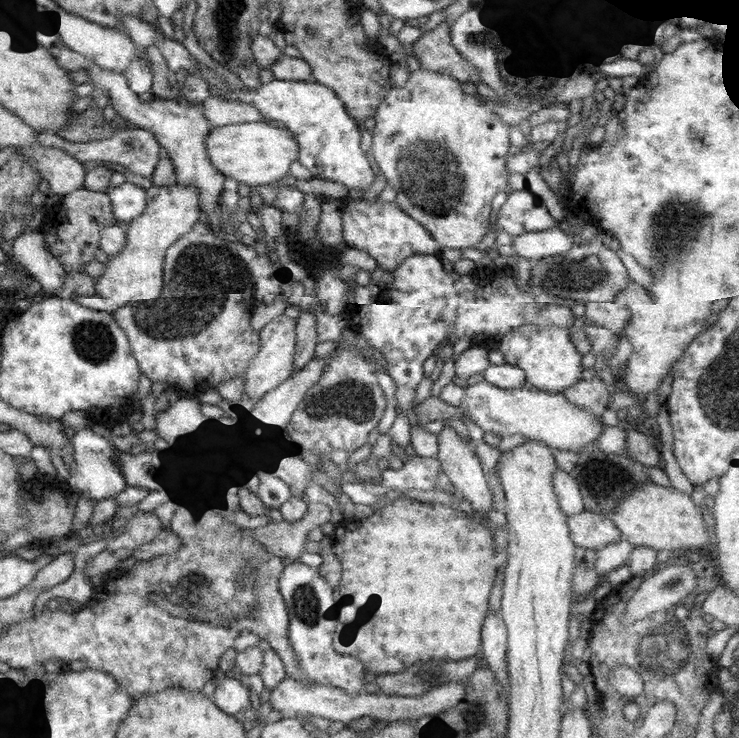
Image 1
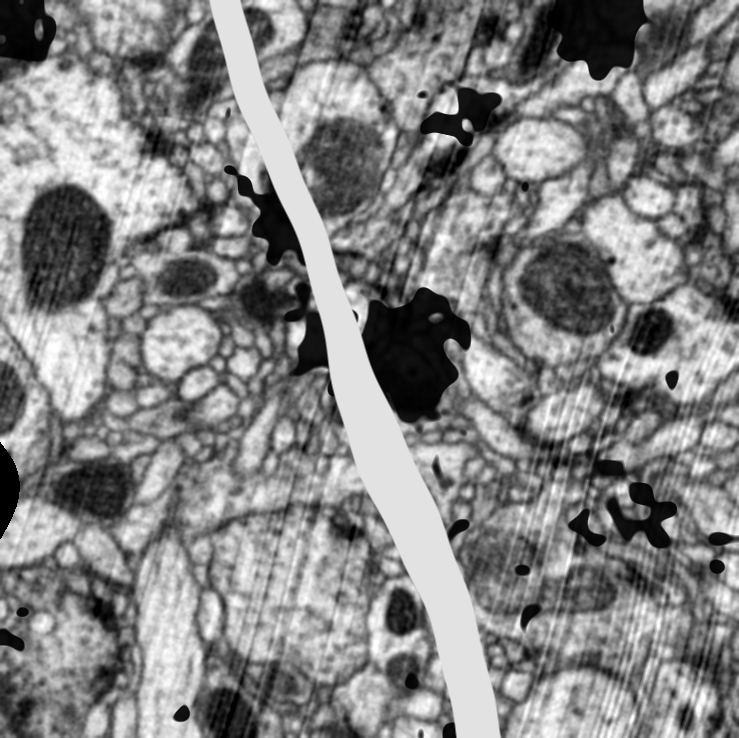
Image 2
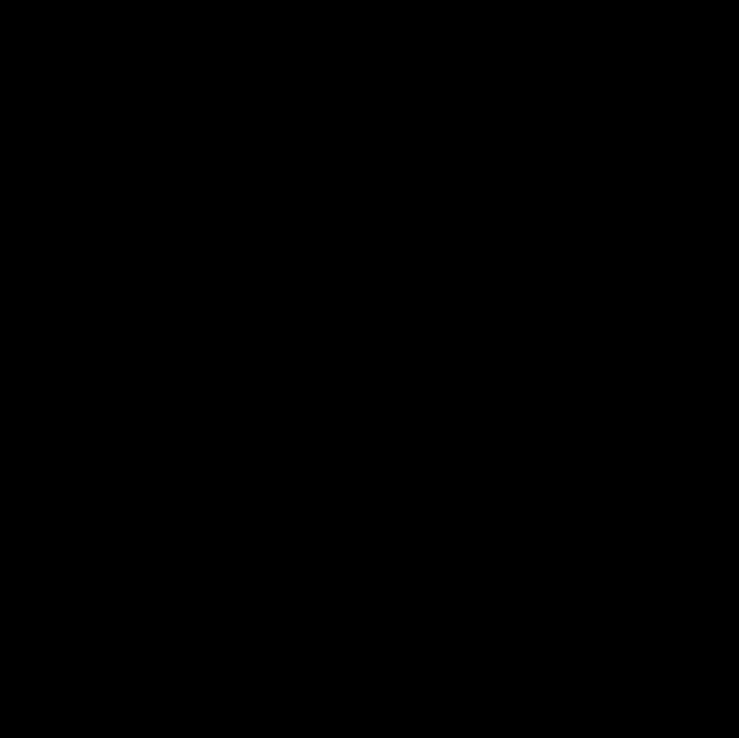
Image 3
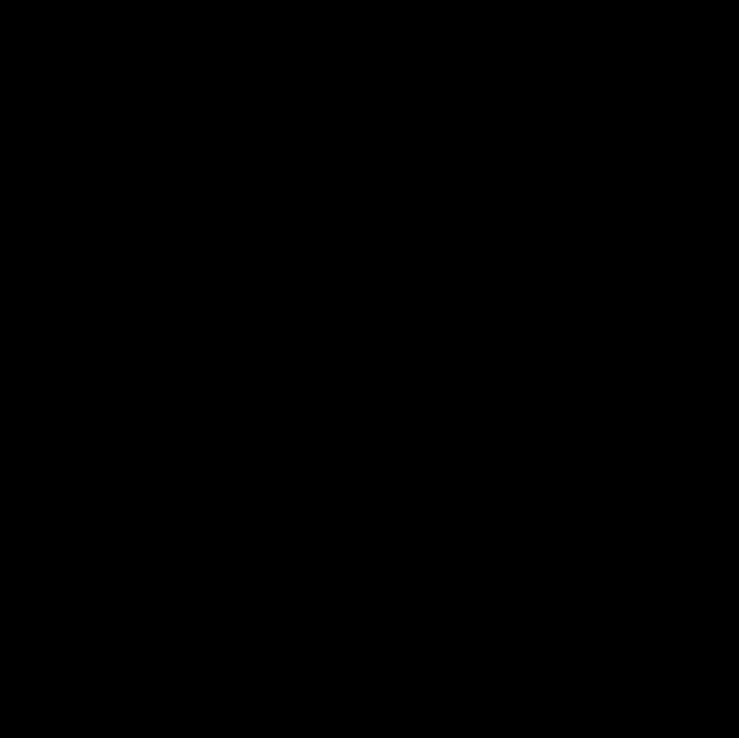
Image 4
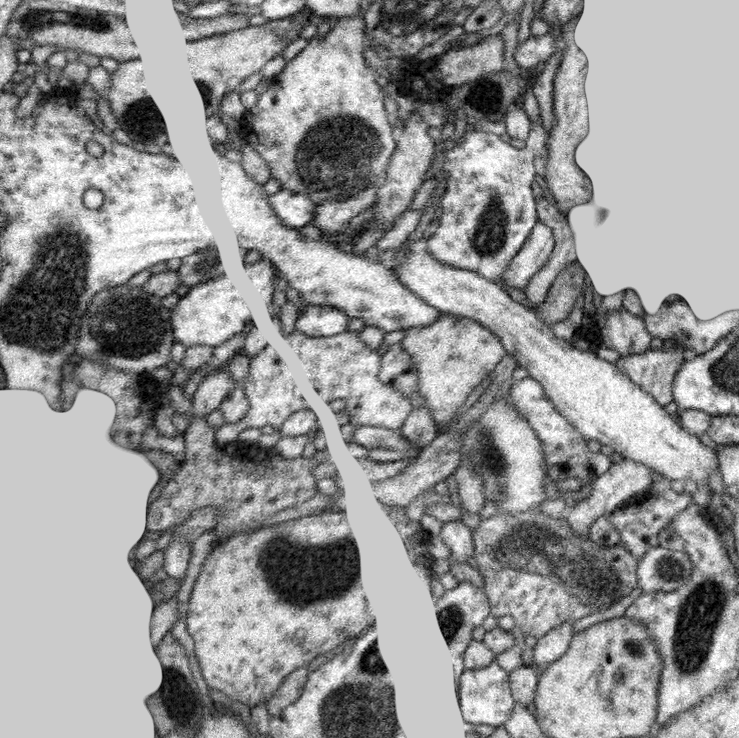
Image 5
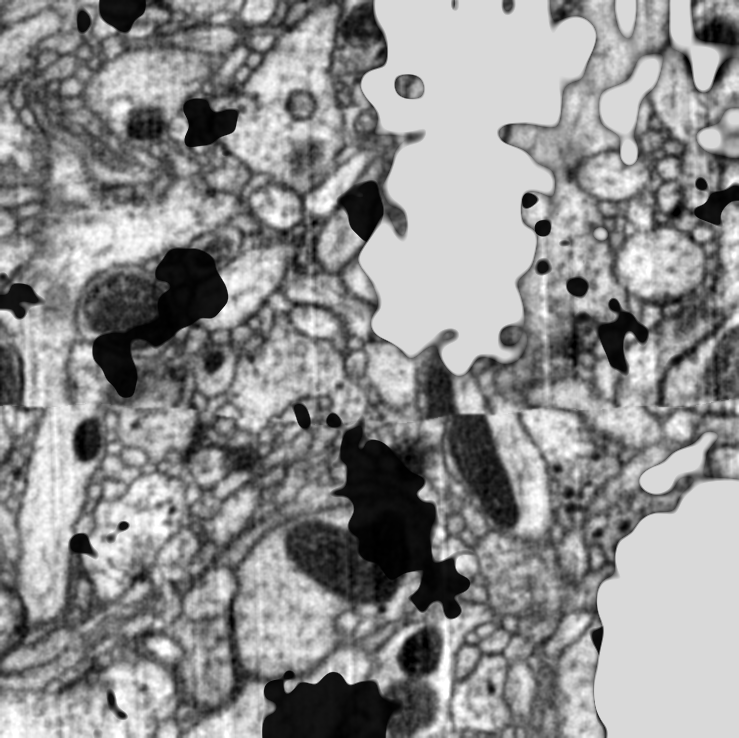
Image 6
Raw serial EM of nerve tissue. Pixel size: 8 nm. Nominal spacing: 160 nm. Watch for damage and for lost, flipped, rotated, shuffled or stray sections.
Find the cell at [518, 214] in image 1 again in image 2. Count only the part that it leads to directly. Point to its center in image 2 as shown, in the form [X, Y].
[223, 222]

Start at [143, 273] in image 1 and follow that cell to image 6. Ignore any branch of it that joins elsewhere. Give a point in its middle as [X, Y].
[659, 266]

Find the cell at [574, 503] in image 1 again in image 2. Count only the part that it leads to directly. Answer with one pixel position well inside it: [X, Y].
[166, 463]

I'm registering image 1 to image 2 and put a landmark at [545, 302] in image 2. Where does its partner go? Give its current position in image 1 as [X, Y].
[193, 307]

